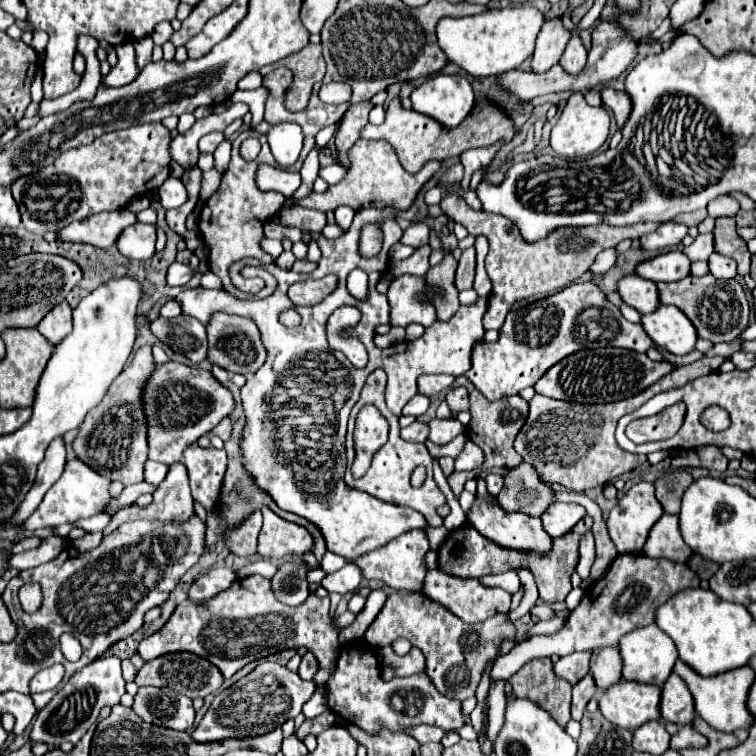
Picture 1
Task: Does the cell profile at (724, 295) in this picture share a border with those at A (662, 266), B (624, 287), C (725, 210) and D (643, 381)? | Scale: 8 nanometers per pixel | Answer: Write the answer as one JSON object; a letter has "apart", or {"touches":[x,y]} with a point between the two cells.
{"A":{"touches":[674,280]},"B":{"touches":[658,293]},"C":"apart","D":"apart"}

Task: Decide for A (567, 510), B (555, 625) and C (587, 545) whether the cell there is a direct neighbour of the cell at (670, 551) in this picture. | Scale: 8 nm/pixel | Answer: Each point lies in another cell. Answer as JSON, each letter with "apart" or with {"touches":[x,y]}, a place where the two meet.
{"A":"apart","B":"apart","C":"apart"}

